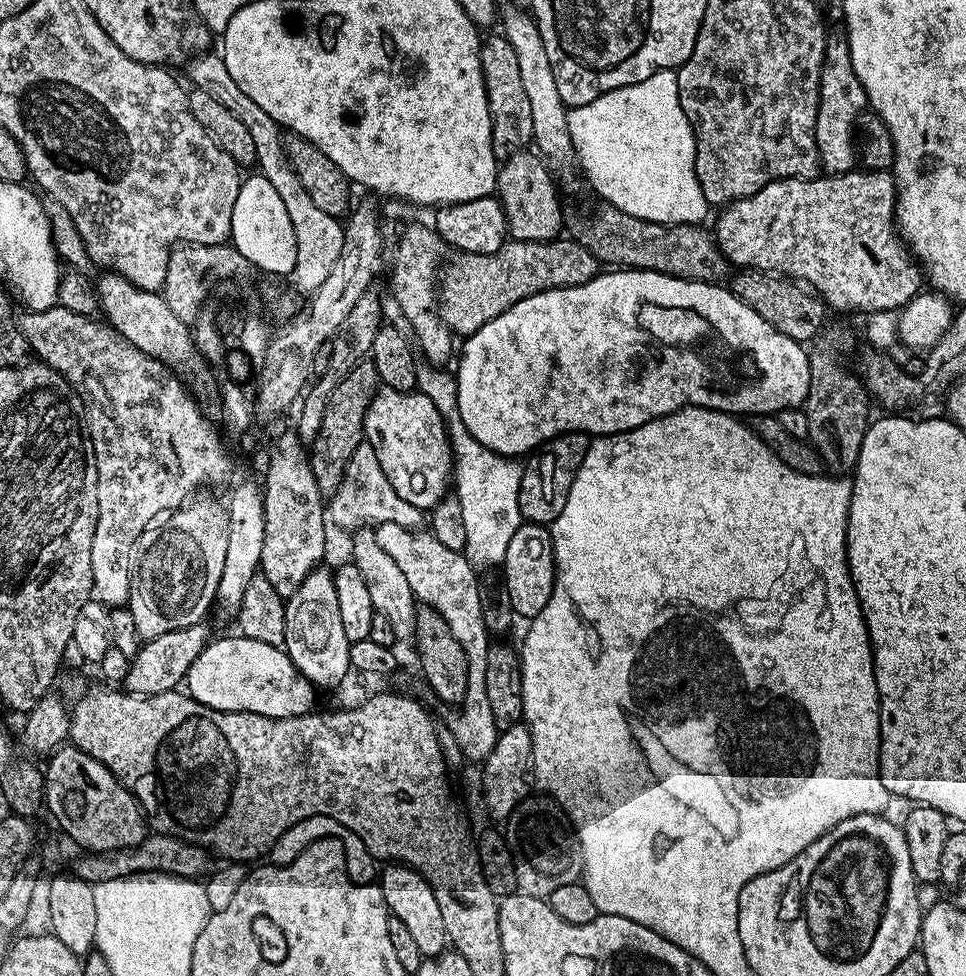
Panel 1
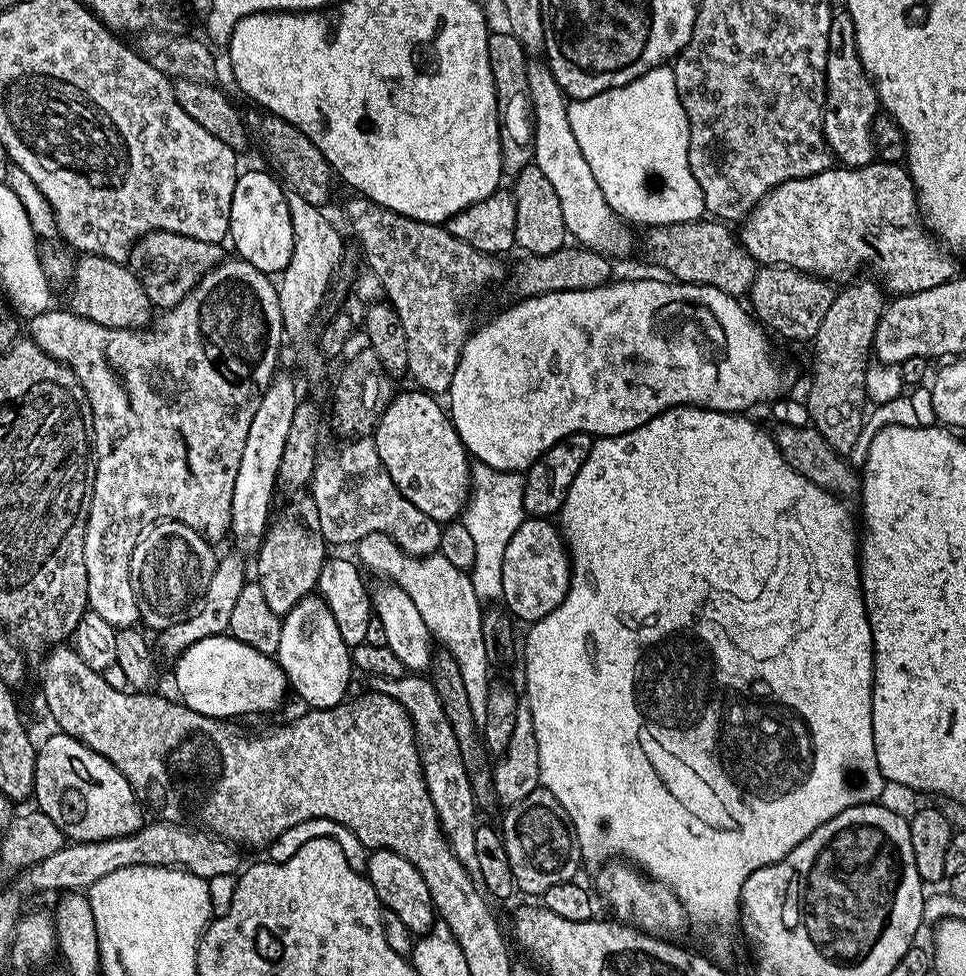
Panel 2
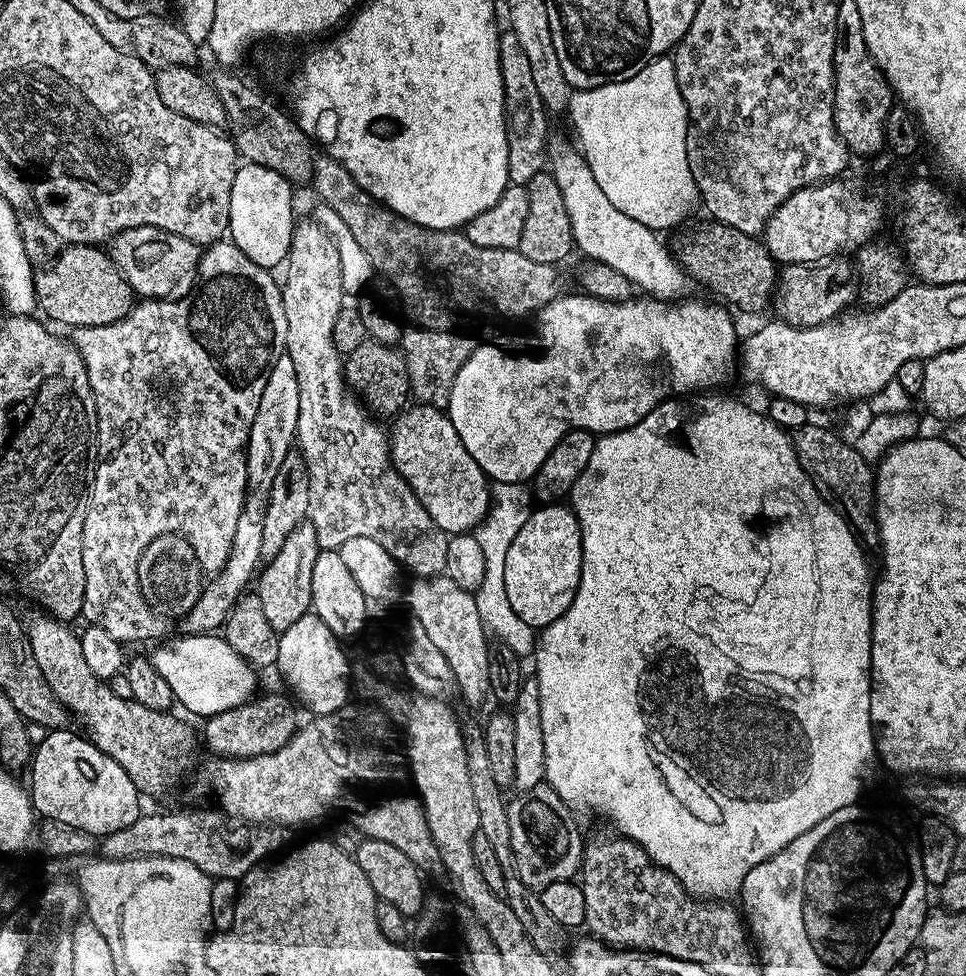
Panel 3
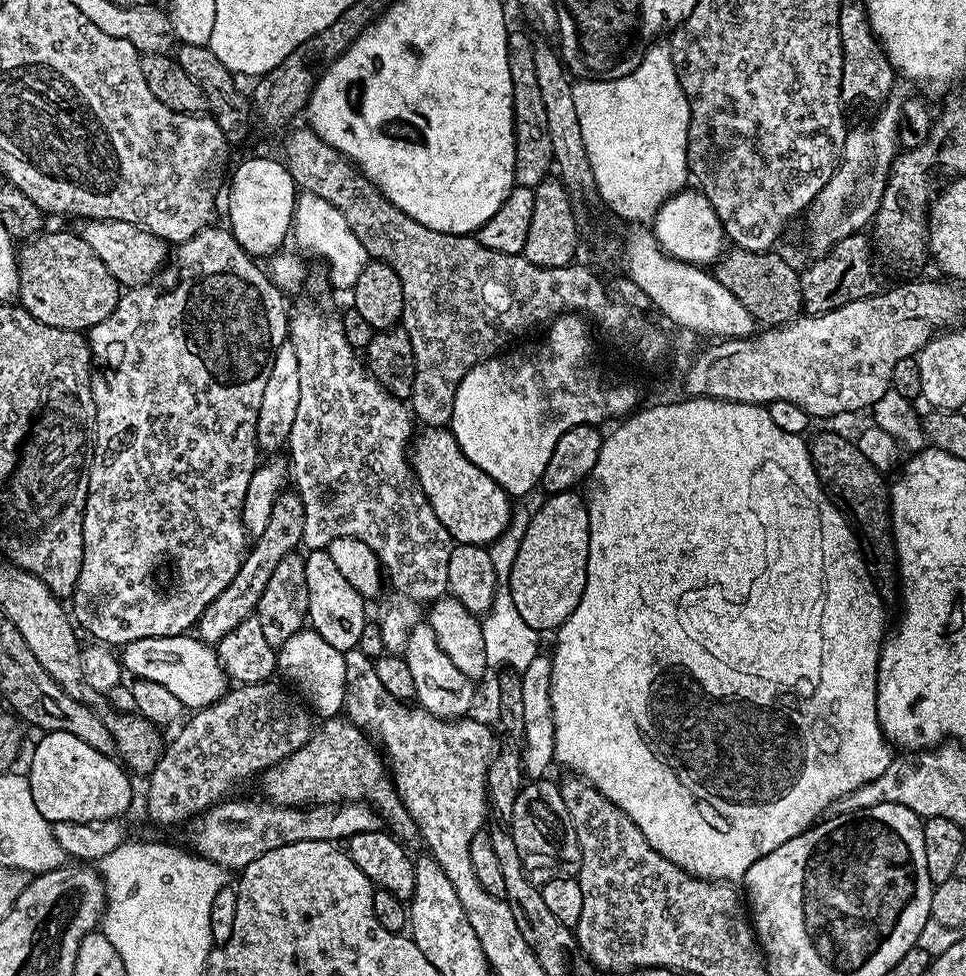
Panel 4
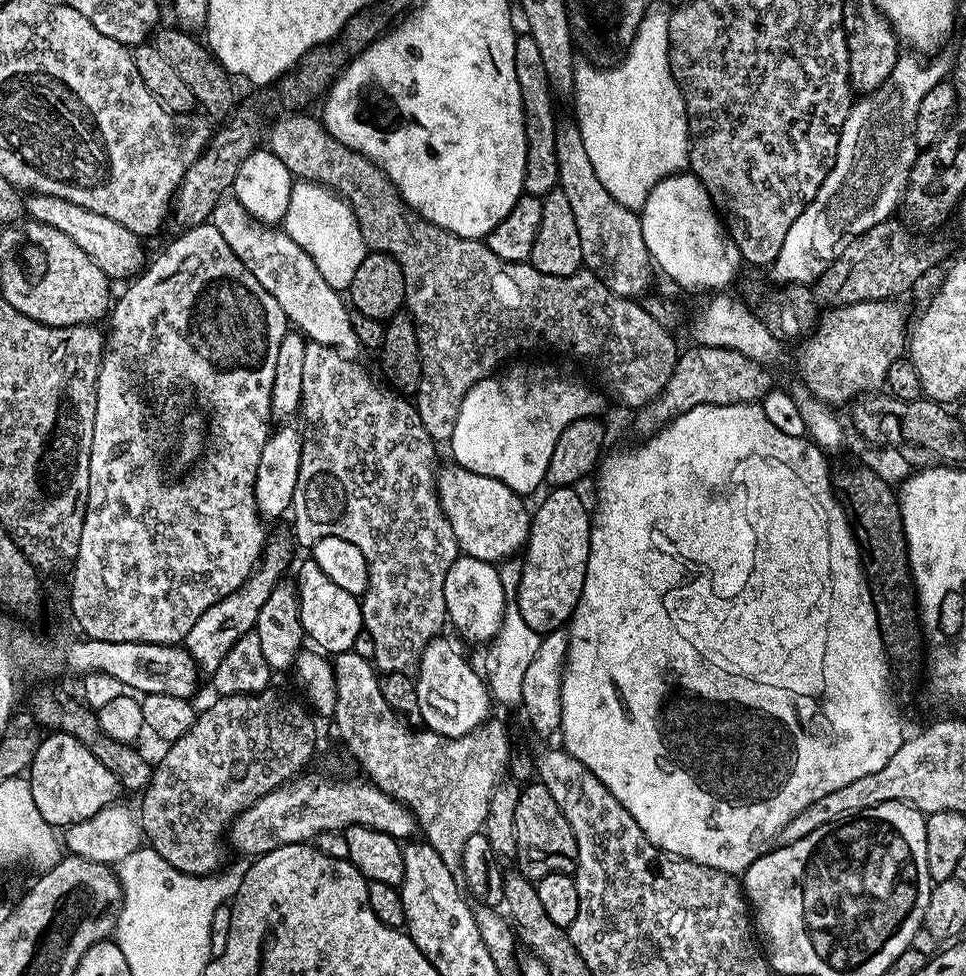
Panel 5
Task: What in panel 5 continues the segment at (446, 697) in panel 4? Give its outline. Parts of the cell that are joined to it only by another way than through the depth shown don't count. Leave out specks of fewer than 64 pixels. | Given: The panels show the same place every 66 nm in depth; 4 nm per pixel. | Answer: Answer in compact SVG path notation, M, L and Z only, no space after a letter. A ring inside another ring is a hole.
M435 638L422 650L418 667L414 672L418 690L419 719L430 732L443 736L465 736L489 719L490 693L485 677L479 671L472 672L468 660L443 638Z

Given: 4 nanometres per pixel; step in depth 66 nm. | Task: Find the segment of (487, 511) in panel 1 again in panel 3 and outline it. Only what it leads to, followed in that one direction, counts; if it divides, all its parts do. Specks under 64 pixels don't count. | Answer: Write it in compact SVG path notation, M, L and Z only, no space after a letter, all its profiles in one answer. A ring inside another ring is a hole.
M495 483L490 490L490 507L485 521L475 529L474 535L482 547L486 561L486 575L482 586L474 593L475 605L478 607L480 625L485 637L502 642L521 658L528 657L535 651L538 636L536 630L526 625L518 618L507 597L505 586L505 566L507 551L523 523L534 511L534 496L531 489L525 484Z

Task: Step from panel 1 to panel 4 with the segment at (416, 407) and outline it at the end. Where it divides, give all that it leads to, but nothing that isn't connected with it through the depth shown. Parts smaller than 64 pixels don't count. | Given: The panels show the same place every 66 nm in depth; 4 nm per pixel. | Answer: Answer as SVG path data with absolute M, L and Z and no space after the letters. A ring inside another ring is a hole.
M425 427L423 431L411 441L410 463L416 481L422 486L422 494L426 494L434 514L438 514L438 522L446 526L456 544L491 546L511 522L513 501L502 485L494 482L490 474L478 470L478 466L462 454L447 427Z

